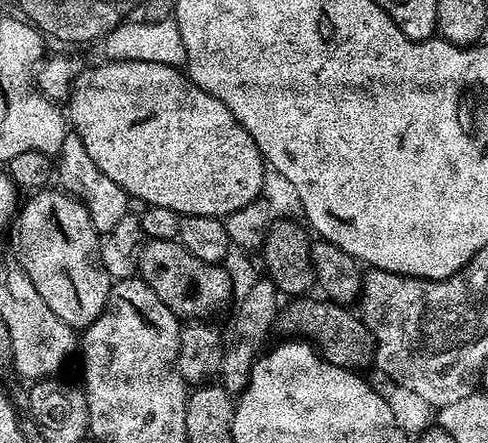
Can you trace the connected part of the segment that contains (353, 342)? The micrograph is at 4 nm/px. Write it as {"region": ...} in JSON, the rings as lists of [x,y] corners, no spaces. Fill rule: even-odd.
{"region":[[[292,298],[288,302],[291,304],[287,308],[284,306],[278,316],[278,330],[283,330],[284,336],[310,341],[324,359],[347,371],[359,373],[370,368],[375,362],[375,338],[362,318],[356,312],[354,315],[346,306],[330,302],[326,298],[311,298]]]}

